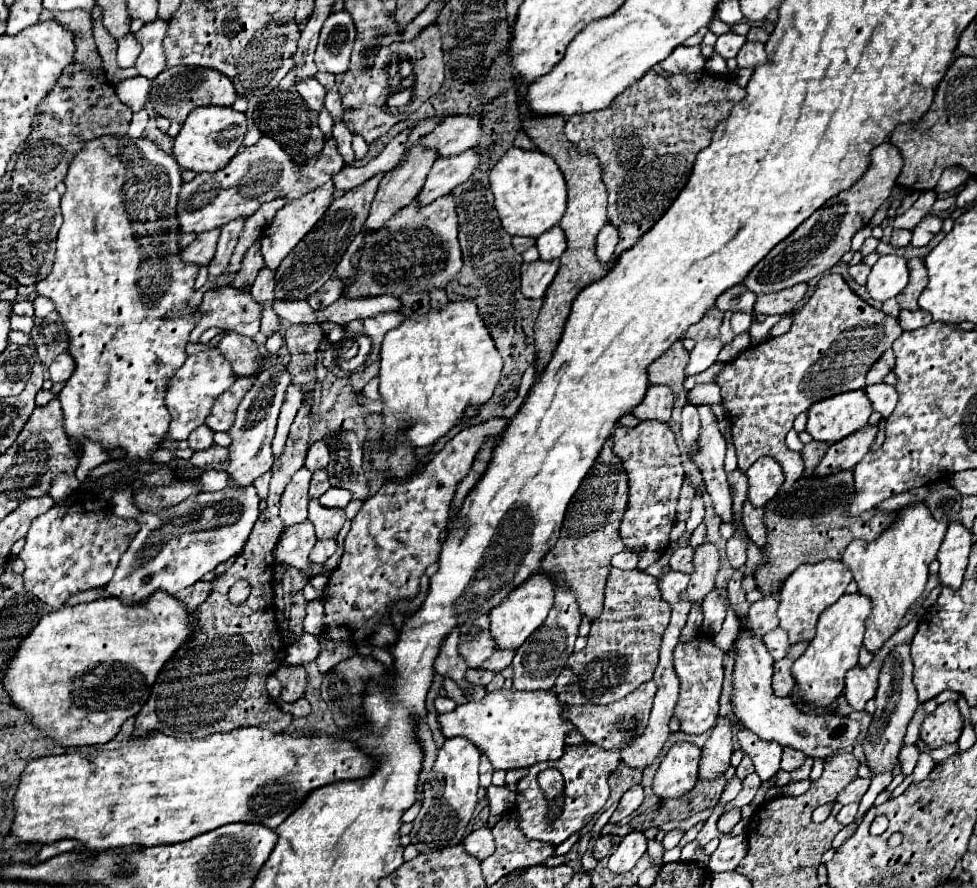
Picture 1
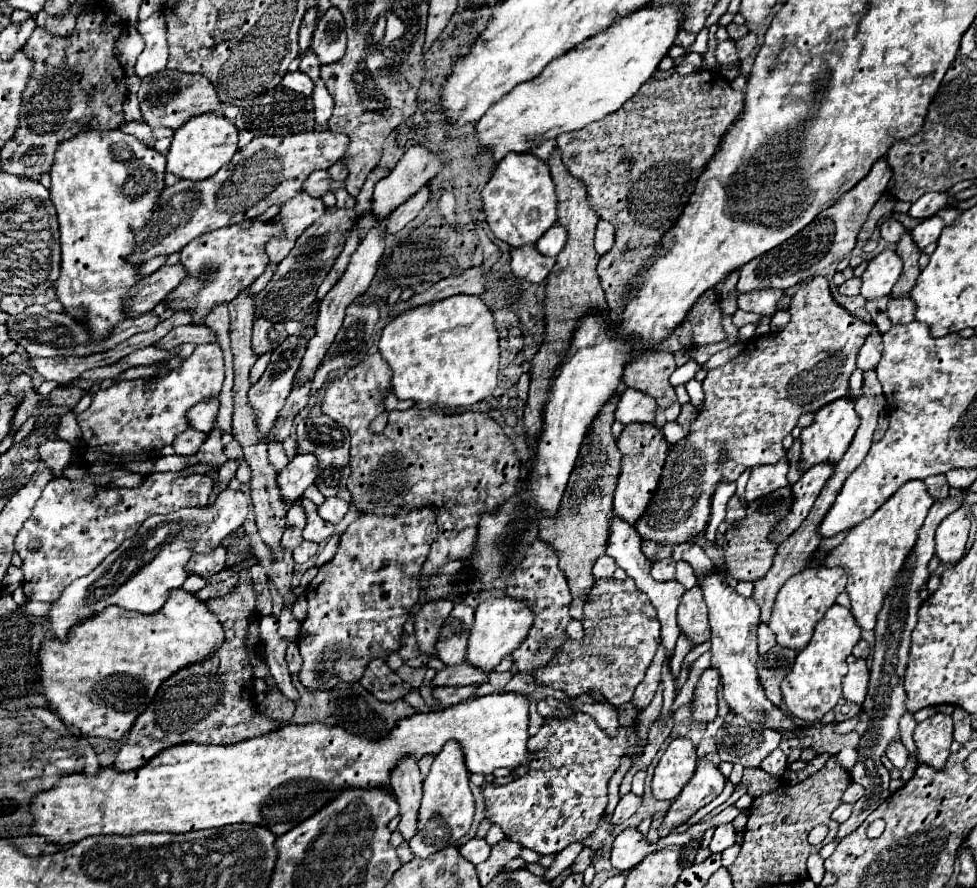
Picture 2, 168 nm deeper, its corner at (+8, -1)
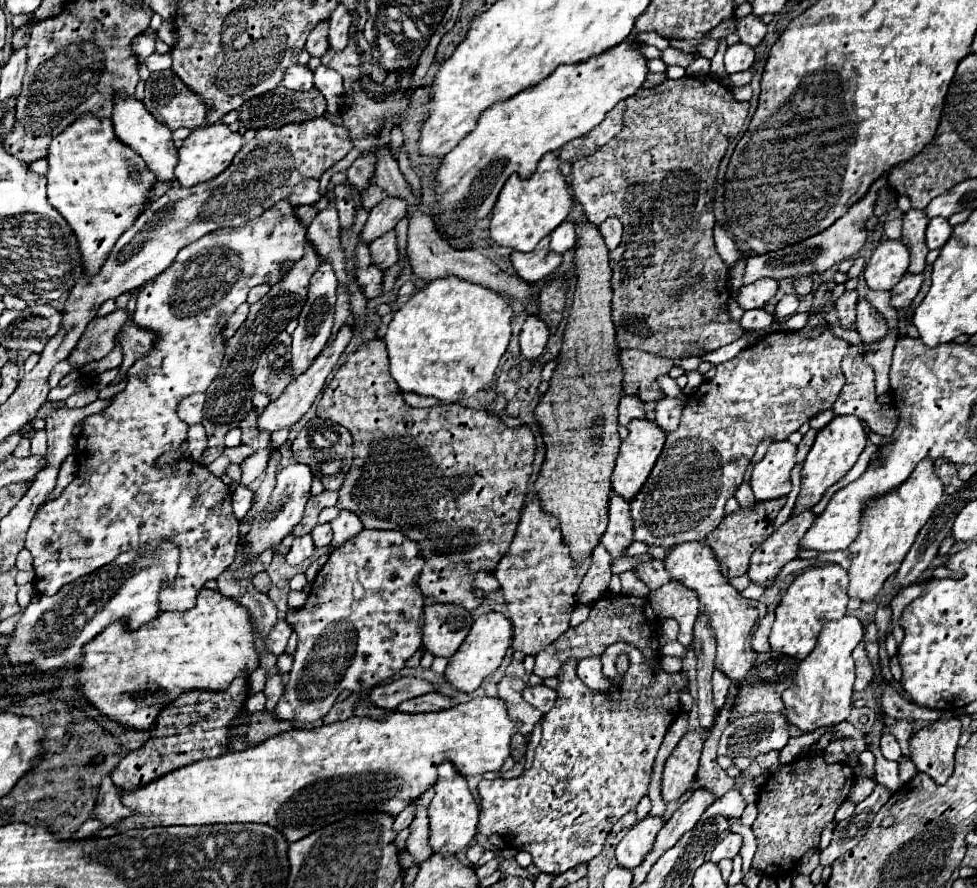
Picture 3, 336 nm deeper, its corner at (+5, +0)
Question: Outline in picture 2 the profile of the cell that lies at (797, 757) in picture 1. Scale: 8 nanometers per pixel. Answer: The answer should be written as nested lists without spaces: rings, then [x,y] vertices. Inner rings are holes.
[[[774,749],[762,763],[760,769],[764,769],[770,775],[784,775],[786,771],[786,755],[782,749]]]

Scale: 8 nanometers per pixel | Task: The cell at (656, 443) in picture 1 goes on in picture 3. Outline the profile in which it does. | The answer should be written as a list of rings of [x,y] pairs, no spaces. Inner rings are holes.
[[[631,420],[629,422],[629,436],[621,442],[621,452],[617,458],[617,466],[611,476],[611,486],[619,496],[625,496],[625,500],[631,500],[639,490],[641,484],[645,484],[657,456],[661,454],[661,448],[665,444],[665,432],[651,420]]]

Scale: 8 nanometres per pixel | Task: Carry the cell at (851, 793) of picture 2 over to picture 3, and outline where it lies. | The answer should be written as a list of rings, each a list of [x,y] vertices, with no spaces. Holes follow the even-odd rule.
[[[857,778],[855,786],[853,786],[851,794],[849,794],[849,800],[857,802],[857,804],[863,802],[873,792],[873,786],[875,786],[875,782],[871,778]]]

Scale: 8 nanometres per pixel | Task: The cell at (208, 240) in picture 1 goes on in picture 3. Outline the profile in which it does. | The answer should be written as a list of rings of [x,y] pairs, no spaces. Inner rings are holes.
[[[115,310],[105,318],[95,318],[89,324],[89,328],[83,332],[81,340],[77,342],[77,348],[67,358],[69,364],[73,368],[81,368],[109,354],[115,346],[115,334],[121,330],[121,326],[127,320],[129,320],[129,314],[125,310]]]

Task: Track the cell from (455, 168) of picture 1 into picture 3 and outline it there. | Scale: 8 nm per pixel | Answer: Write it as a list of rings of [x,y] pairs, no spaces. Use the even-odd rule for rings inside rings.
[[[391,230],[385,236],[381,236],[375,242],[371,242],[369,244],[369,254],[371,254],[371,264],[373,266],[377,266],[381,270],[391,268],[397,262],[397,258],[399,258],[395,230]]]

